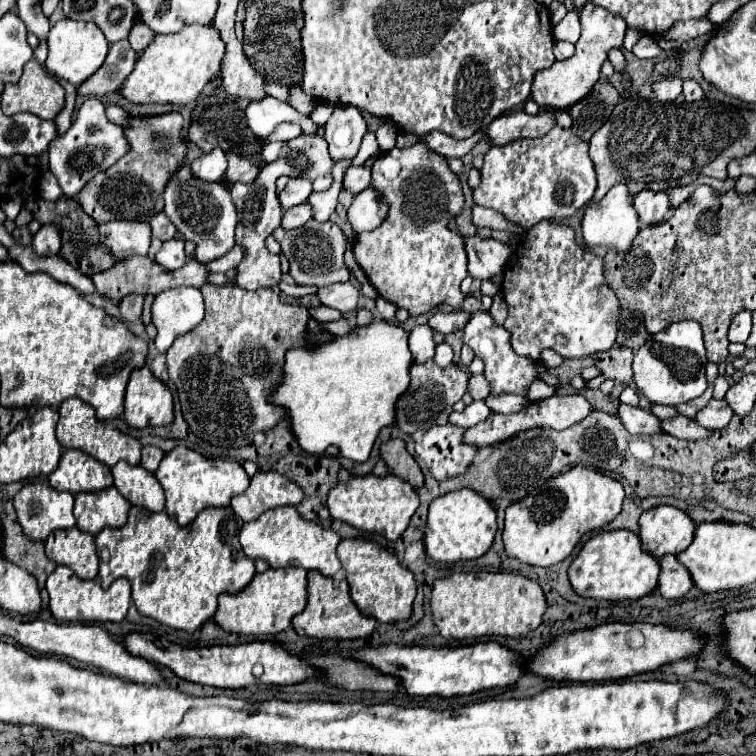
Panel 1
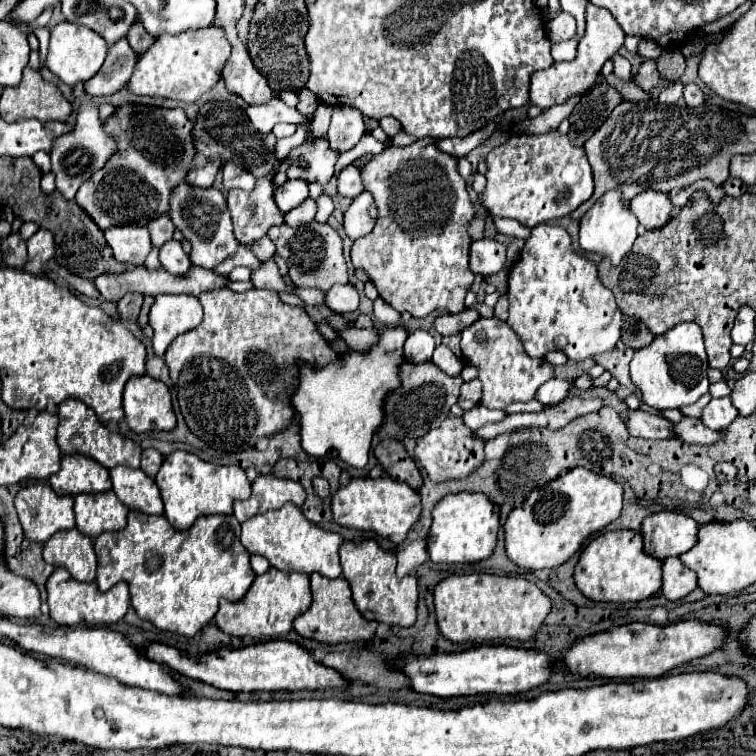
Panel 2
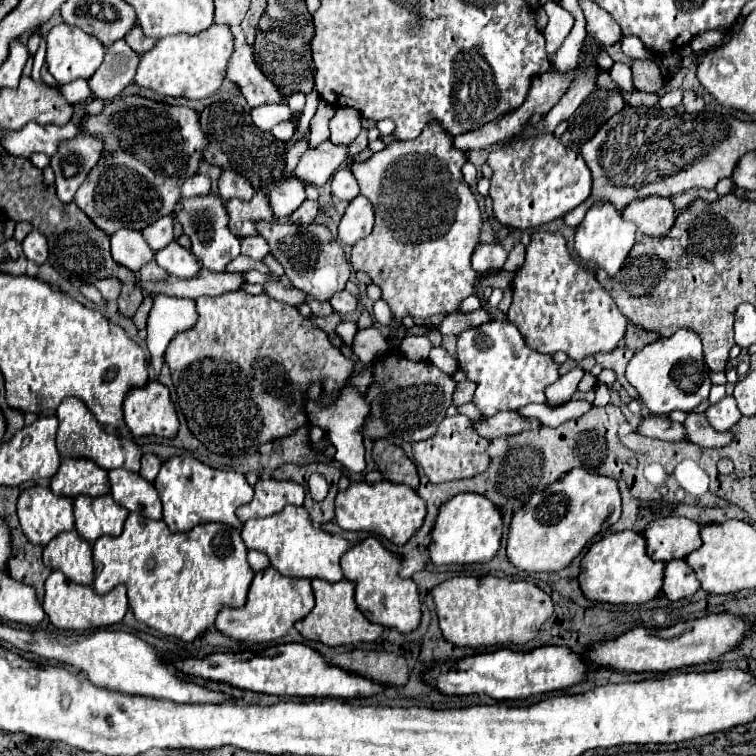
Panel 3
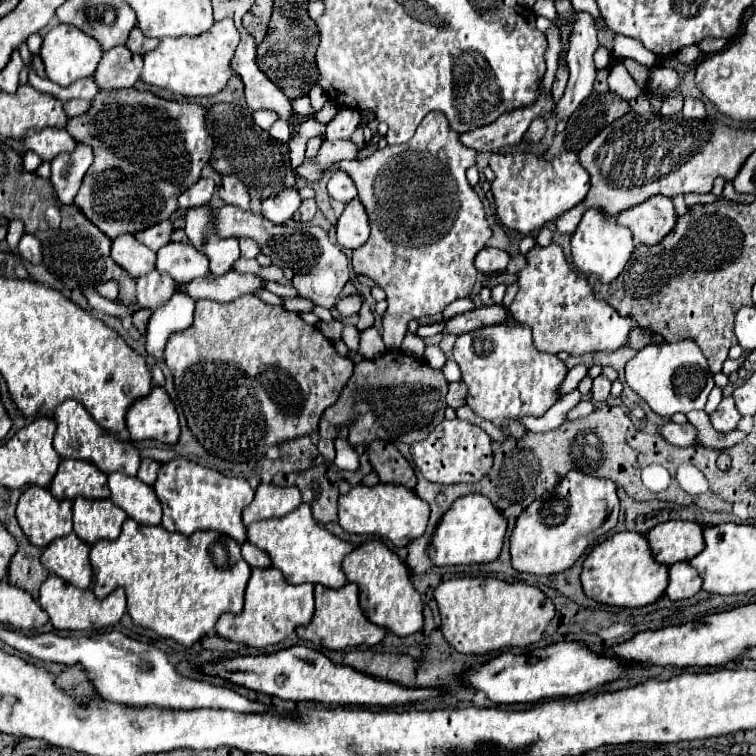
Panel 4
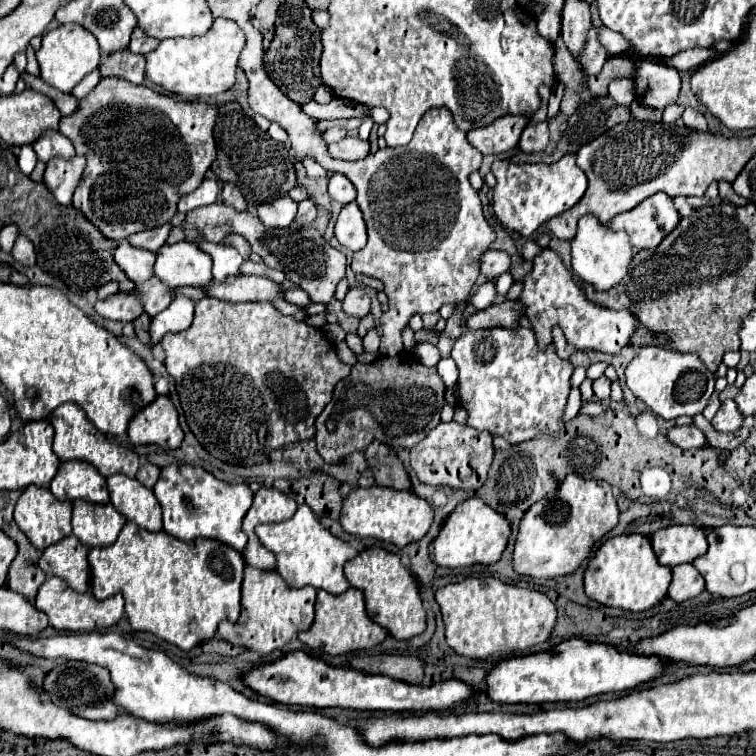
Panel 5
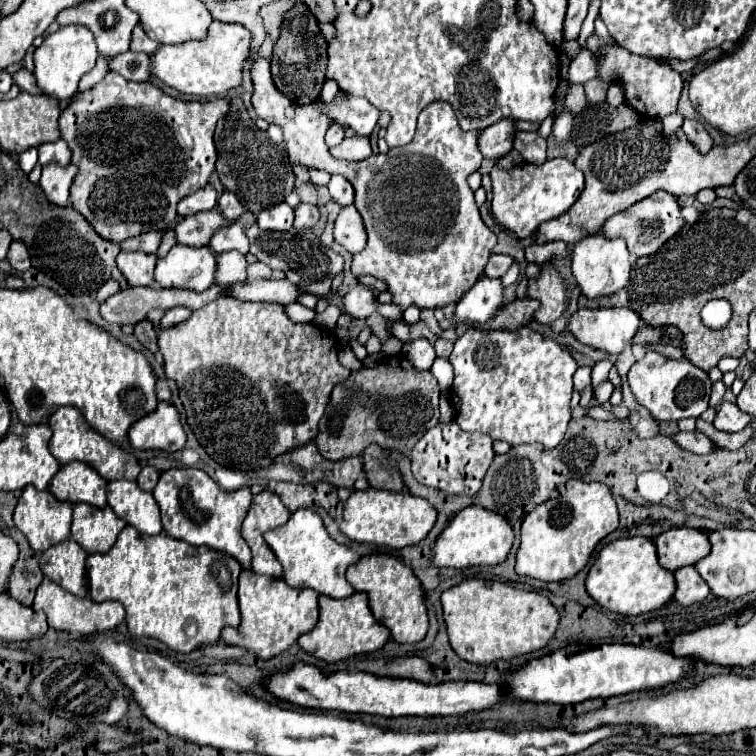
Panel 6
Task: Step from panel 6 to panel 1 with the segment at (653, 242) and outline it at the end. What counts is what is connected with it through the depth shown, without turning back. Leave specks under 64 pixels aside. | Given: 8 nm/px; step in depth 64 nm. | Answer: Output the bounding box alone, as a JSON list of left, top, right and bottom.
[634,190,670,226]

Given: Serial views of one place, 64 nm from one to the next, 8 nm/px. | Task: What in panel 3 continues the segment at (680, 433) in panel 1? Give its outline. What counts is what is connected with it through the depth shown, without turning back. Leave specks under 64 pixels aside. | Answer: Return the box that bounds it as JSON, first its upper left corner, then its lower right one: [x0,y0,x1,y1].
[684,412,734,446]

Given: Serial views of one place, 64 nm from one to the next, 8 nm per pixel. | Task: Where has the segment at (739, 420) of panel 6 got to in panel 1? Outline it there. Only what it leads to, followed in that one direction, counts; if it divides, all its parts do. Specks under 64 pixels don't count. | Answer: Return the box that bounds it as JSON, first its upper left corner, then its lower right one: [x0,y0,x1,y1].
[696,398,734,430]

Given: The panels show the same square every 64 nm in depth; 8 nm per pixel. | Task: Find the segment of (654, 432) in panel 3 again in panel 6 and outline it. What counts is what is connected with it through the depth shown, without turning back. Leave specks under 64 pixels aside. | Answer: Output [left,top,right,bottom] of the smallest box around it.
[674,432,716,454]

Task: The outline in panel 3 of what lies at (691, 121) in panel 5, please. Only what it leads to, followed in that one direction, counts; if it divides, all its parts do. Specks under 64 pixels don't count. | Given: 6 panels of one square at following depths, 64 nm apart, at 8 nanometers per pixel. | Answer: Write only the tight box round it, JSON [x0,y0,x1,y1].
[684,90,704,112]

